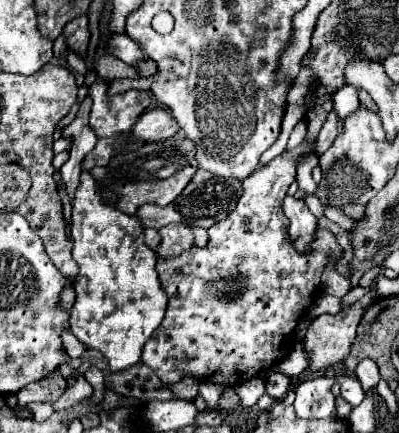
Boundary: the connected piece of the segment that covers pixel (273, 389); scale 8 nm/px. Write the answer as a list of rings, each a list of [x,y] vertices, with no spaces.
[[[279,372],[269,374],[265,380],[265,392],[273,398],[283,398],[287,394],[289,386],[291,386],[291,378],[287,378],[285,374],[279,374]]]

